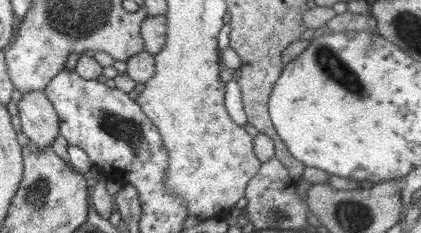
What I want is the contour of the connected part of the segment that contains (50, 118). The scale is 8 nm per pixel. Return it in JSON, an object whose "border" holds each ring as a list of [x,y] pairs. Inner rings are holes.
{"border":[[[42,90],[24,92],[17,102],[18,118],[22,131],[36,144],[36,148],[48,148],[60,134],[57,112]]]}

